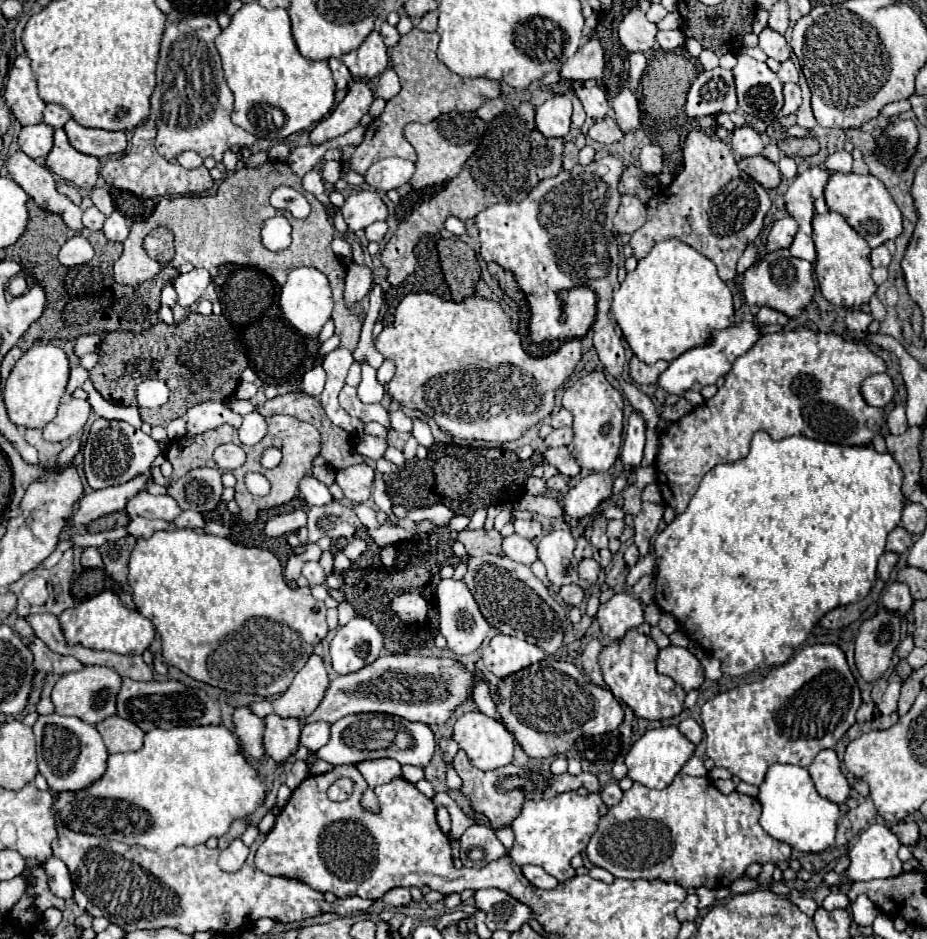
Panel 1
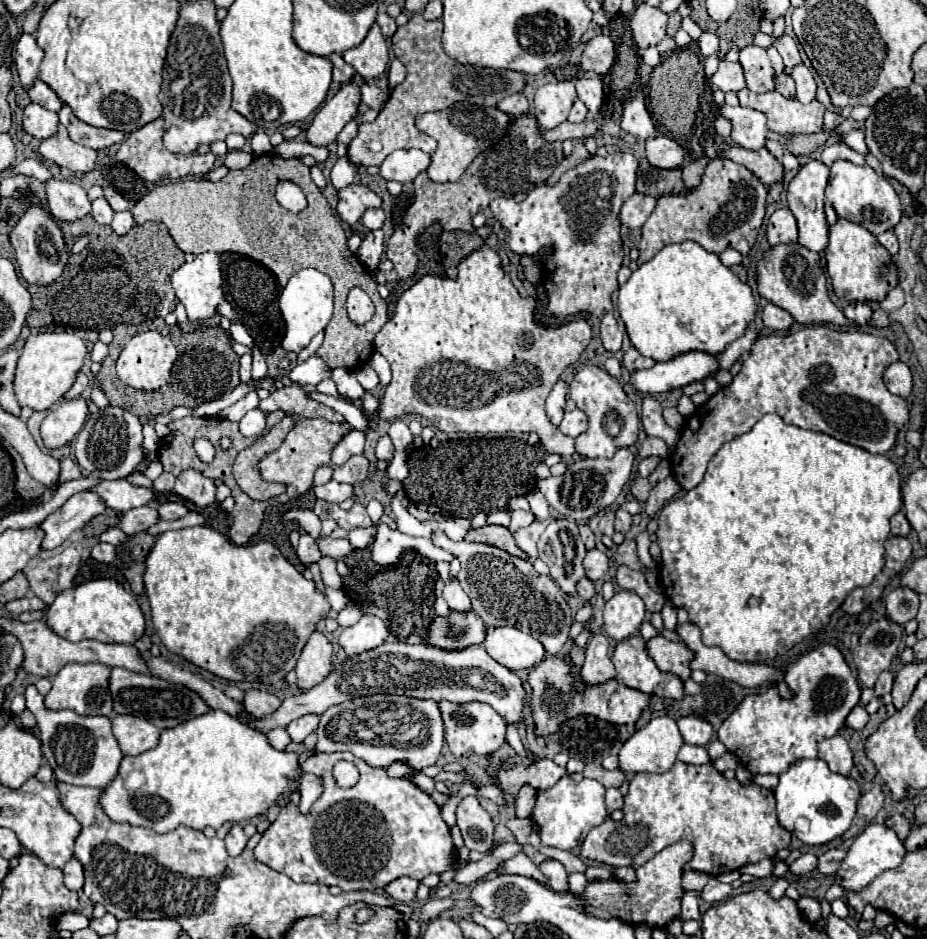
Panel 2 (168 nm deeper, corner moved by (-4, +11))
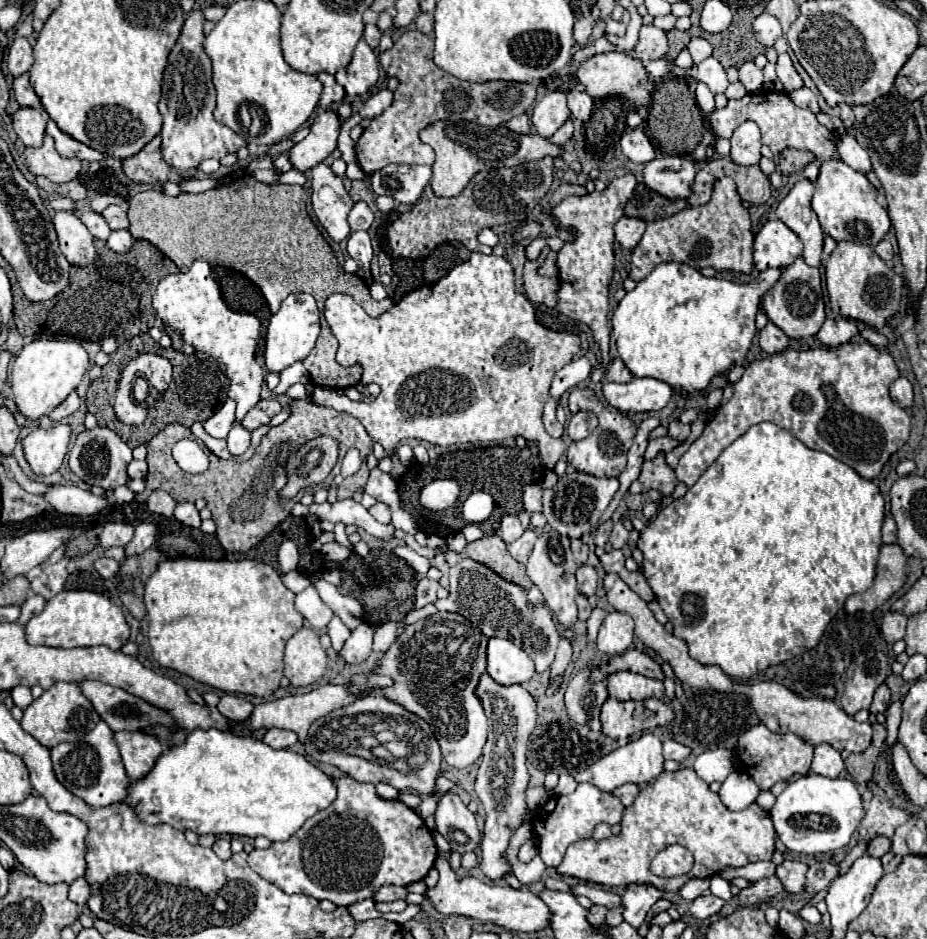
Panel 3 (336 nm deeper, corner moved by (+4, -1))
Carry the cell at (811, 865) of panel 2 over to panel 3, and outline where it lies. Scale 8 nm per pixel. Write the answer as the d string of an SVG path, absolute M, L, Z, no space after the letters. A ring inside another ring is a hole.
M785 860L779 868L777 868L777 878L781 880L783 888L787 892L799 892L805 886L805 872L807 872L807 864L803 862L795 862L795 860Z

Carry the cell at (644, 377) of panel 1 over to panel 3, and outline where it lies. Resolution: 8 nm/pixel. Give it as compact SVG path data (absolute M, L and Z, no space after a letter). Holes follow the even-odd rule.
M615 358L615 360L609 364L607 380L609 380L609 382L631 382L631 380L633 380L633 374L629 372L629 368L623 364L621 358Z

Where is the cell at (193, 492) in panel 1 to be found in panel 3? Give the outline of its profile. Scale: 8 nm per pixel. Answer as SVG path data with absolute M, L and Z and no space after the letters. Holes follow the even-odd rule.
M179 500L175 504L175 520L179 520L181 524L187 524L191 528L199 528L201 526L201 516L199 516L199 510L195 508L193 502L187 502L187 500Z

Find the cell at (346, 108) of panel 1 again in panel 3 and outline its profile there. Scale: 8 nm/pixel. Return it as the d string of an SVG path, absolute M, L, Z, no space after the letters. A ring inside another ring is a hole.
M329 108L321 114L317 114L307 138L297 142L289 150L289 160L293 162L293 168L303 172L303 170L313 168L315 164L323 162L337 148L339 128L341 128L341 120L335 110Z

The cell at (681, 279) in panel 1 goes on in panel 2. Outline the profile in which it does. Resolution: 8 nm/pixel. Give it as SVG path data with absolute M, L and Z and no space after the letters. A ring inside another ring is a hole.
M681 242L665 246L659 254L641 264L631 274L627 284L619 288L617 310L625 322L629 340L639 350L639 354L653 358L655 362L665 362L691 350L721 354L727 344L745 334L755 318L757 304L751 286L741 282L727 266L723 266L717 254L707 252L697 242Z

